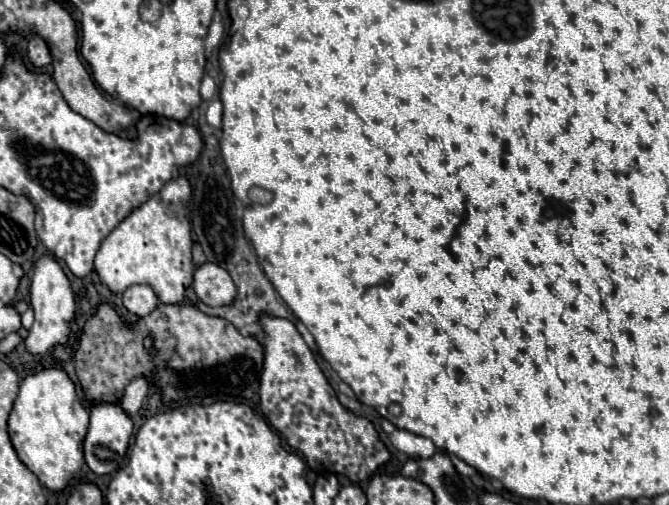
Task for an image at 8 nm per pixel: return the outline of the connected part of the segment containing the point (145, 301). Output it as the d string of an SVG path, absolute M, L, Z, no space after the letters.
M133 285L123 293L123 305L137 317L149 315L157 307L155 293L147 285Z

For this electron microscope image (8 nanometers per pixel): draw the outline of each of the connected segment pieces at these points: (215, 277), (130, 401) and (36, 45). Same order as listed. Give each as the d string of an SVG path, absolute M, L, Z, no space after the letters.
M205 261L195 269L193 289L197 297L211 307L231 303L231 299L235 299L235 283L231 275L211 261Z
M137 377L127 385L125 395L123 395L121 403L119 403L127 415L135 415L141 409L143 399L147 395L147 389L150 389L150 381L145 377Z
M33 35L33 37L29 39L27 55L29 55L29 59L31 59L31 63L33 63L35 67L43 67L43 65L49 65L49 63L51 63L49 45L47 45L47 41L45 41L41 35Z

